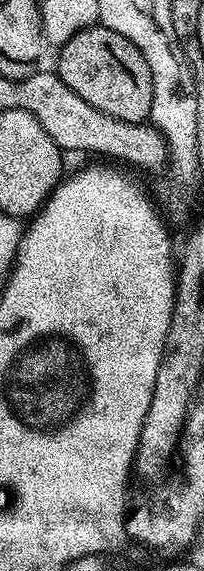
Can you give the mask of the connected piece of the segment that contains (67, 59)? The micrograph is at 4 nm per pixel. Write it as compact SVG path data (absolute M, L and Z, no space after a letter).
M98 24L83 32L75 32L75 36L63 43L56 54L55 72L63 84L67 84L71 92L83 96L91 108L99 108L99 112L107 112L107 116L115 116L124 122L144 123L148 119L153 95L151 68L147 60L143 60L143 52L139 52L131 40Z

